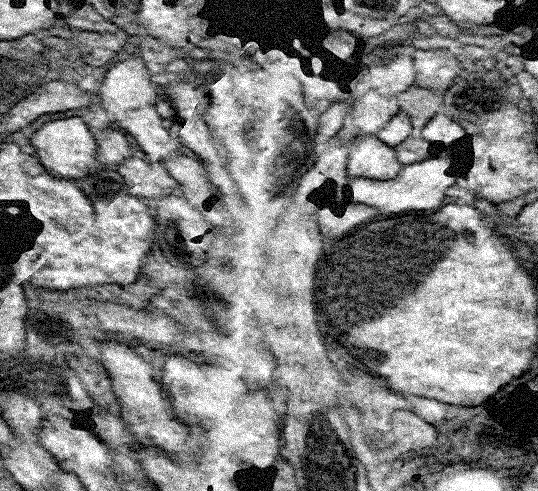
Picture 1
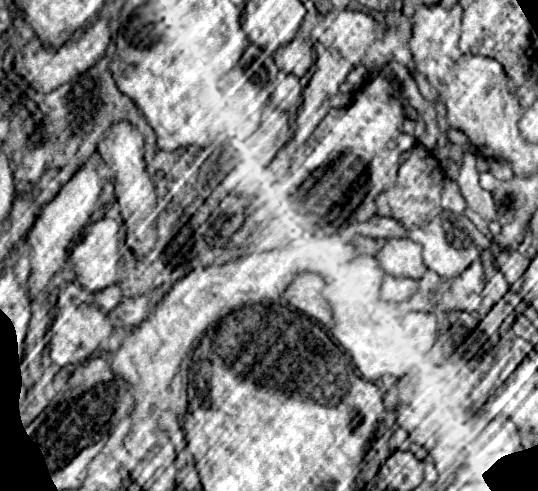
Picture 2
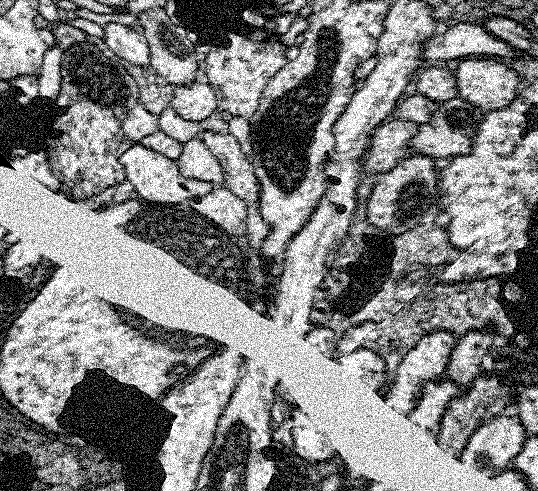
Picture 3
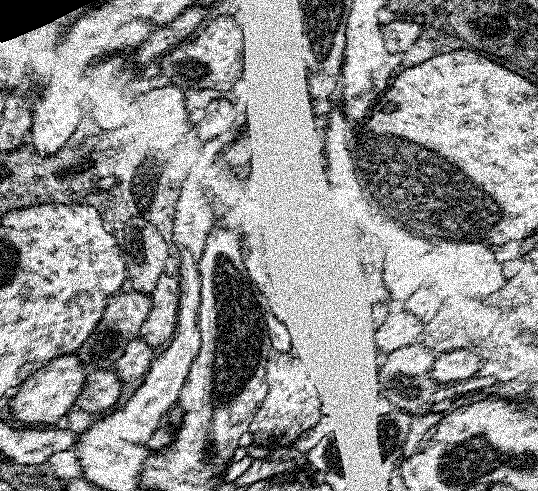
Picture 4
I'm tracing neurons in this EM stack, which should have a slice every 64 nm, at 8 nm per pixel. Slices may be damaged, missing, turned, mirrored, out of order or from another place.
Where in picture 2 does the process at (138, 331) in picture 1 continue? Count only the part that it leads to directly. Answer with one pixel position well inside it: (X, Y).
(121, 149)

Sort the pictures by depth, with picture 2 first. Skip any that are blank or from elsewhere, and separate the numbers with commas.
2, 1, 4, 3

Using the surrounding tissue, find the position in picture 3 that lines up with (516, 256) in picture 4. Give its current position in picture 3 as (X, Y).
(116, 186)

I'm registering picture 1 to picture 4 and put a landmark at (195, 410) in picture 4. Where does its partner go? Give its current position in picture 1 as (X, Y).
(221, 103)

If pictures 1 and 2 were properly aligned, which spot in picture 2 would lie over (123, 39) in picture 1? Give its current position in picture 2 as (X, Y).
(395, 8)

